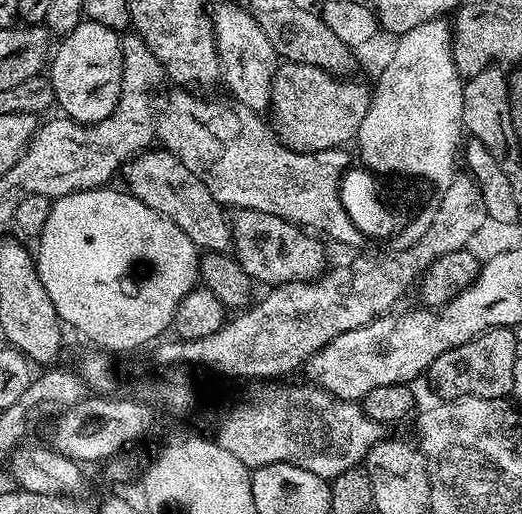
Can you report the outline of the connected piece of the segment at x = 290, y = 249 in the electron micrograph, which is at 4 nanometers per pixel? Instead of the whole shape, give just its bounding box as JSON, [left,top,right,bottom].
[229,210,328,288]

